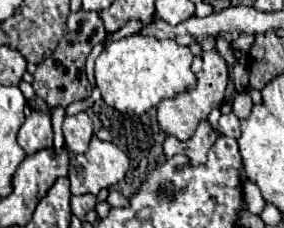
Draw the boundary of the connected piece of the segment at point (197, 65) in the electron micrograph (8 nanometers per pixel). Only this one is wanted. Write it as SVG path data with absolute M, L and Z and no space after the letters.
M217 48L205 52L201 50L195 58L193 58L193 66L191 70L197 76L197 84L191 90L185 90L181 94L177 94L175 98L165 98L159 102L157 106L157 118L159 118L159 126L171 134L177 136L179 140L187 140L195 134L195 128L199 126L201 120L205 120L211 112L211 108L215 104L219 104L225 96L225 88L227 88L227 76L229 76L229 66L223 60L223 56L219 54Z

